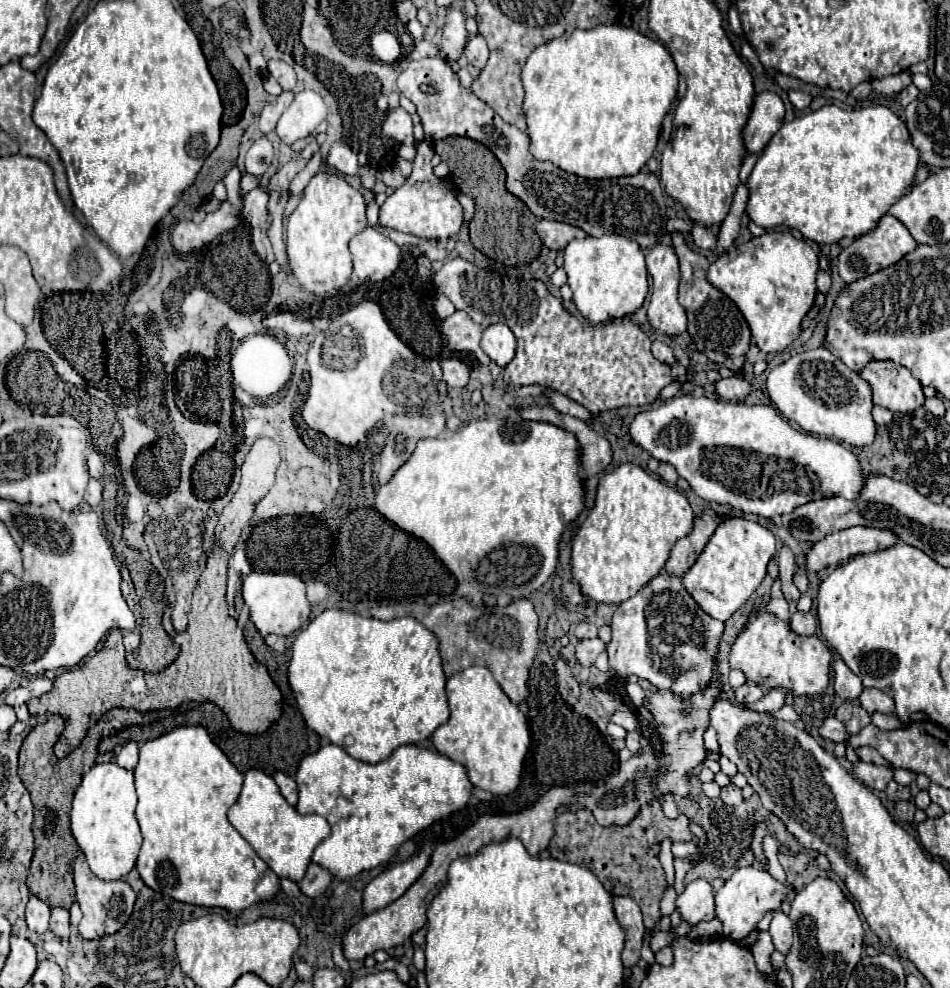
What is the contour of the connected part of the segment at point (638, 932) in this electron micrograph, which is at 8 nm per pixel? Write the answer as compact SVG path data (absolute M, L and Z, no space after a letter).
M613 897L613 909L615 909L617 921L627 933L627 941L623 949L623 965L635 967L635 963L641 959L639 951L643 945L643 935L647 933L641 919L641 909L629 897Z

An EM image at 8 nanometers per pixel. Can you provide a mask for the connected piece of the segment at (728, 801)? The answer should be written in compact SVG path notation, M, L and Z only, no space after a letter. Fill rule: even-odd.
M731 783L726 785L721 789L720 799L723 801L725 805L740 805L741 801L743 801L743 797L741 797L741 789L737 789L737 787L733 787Z

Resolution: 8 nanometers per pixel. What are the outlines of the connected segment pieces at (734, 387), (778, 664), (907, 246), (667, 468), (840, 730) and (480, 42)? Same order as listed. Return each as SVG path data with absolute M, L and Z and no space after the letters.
M729 377L717 381L715 391L725 401L743 401L749 395L749 383L743 377Z
M761 613L749 621L737 635L729 653L731 669L739 669L747 679L761 687L785 689L795 697L821 695L829 685L831 651L819 637L801 637L793 633L787 621L773 613Z
M887 213L887 215L881 217L879 225L877 225L871 233L867 233L867 235L863 235L863 237L855 239L849 247L845 247L845 249L839 253L839 257L837 257L839 277L841 277L845 283L853 283L853 281L857 281L857 279L863 279L863 277L867 277L867 275L873 275L873 273L877 273L877 271L881 271L881 269L885 269L885 267L897 263L903 255L907 255L907 253L913 251L915 247L917 247L917 243L915 243L915 239L909 235L907 227L905 227L899 219L895 219L893 215Z
M651 457L651 459L649 459L649 469L651 469L653 473L657 473L661 479L665 479L671 487L675 487L679 475L677 475L677 471L675 471L673 465L669 465L669 463L661 463L661 461L657 461L657 459Z
M827 717L819 729L821 737L831 739L835 743L845 743L845 739L849 739L849 733L845 729L845 725L837 719L837 717Z
M475 35L467 41L465 45L465 57L467 61L475 67L475 69L483 69L487 59L489 59L489 49L487 49L487 43L481 35Z

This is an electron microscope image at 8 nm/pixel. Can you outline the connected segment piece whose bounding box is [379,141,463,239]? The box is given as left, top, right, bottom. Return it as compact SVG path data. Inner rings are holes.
M421 141L417 145L417 155L413 159L412 173L403 187L399 187L393 195L385 199L379 209L379 223L385 227L393 227L403 233L411 233L423 239L449 239L459 233L463 223L463 209L453 197L449 189L445 189L443 181L433 175L431 157L435 155L433 143Z

